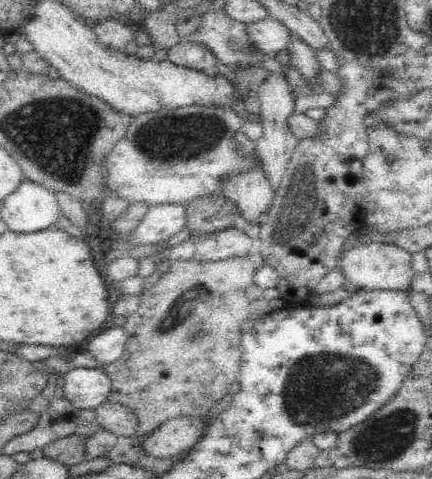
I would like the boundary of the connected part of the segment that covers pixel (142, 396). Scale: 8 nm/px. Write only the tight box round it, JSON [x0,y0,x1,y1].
[102,249,264,439]

